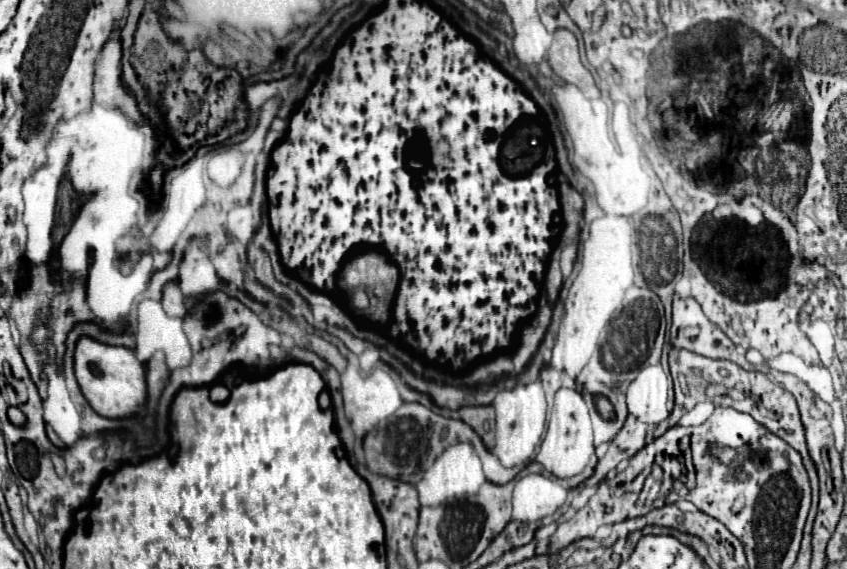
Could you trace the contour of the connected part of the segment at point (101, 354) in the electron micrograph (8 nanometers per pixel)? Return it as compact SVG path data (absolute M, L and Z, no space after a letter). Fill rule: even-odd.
M81 337L75 349L75 375L89 405L107 419L131 417L147 403L145 367L127 347L109 347L89 337Z

